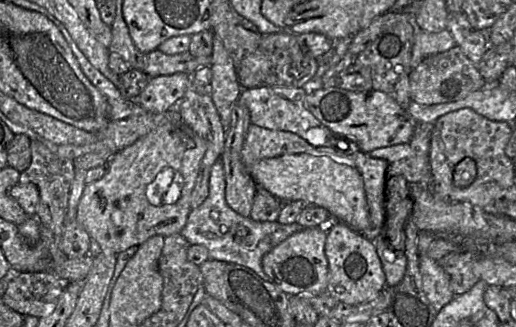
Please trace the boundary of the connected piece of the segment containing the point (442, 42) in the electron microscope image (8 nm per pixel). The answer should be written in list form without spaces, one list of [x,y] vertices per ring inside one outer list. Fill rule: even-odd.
[[[417,29],[412,46],[411,70],[424,58],[446,52],[454,46],[456,46],[456,42],[448,30],[438,33],[429,33]]]

